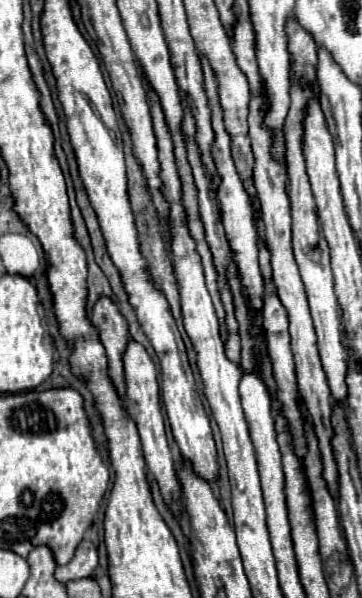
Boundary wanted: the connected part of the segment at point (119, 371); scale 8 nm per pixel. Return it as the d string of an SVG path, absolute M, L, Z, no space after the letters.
M101 296L91 312L93 324L101 332L101 342L107 350L109 358L109 376L113 378L119 394L125 394L125 382L123 382L123 350L129 340L129 330L123 314L117 310L115 302L109 296Z

